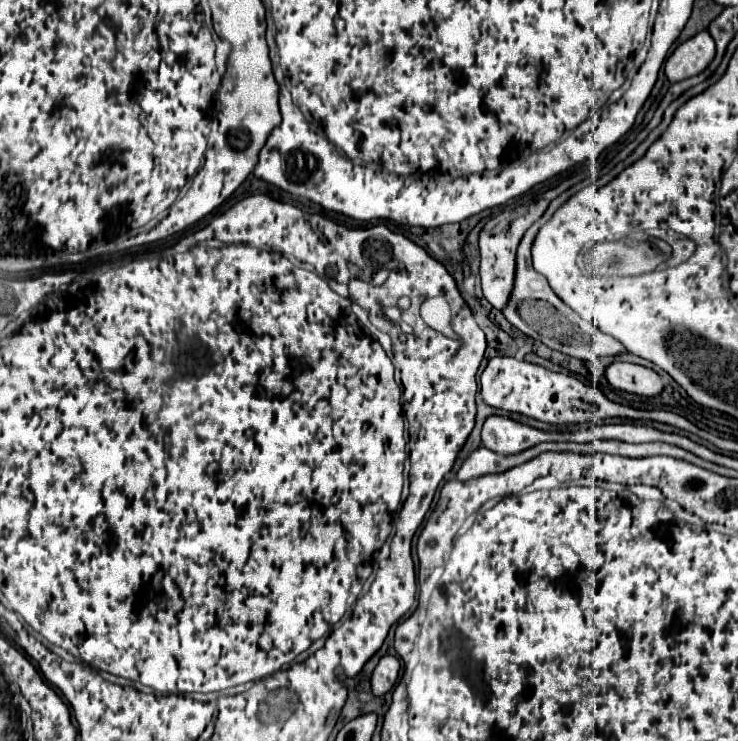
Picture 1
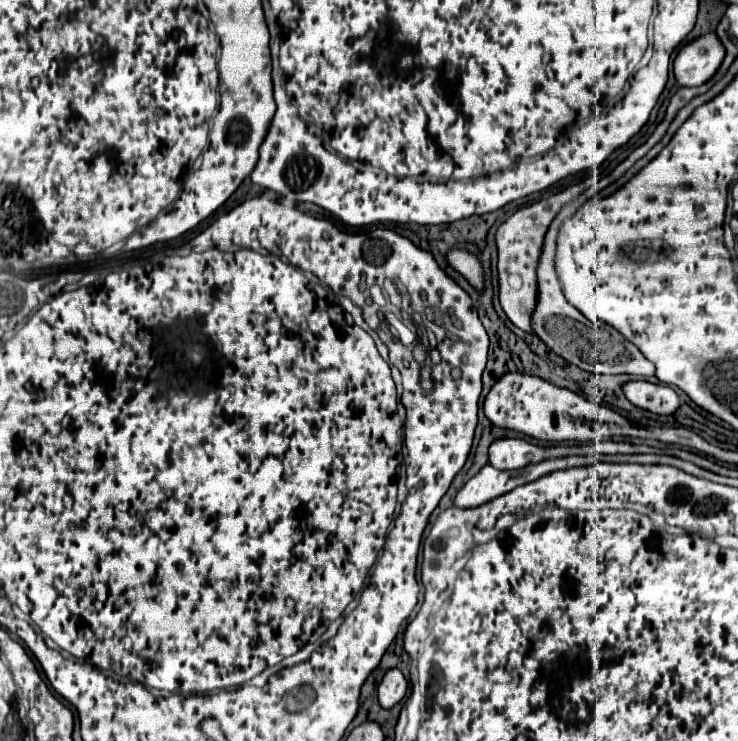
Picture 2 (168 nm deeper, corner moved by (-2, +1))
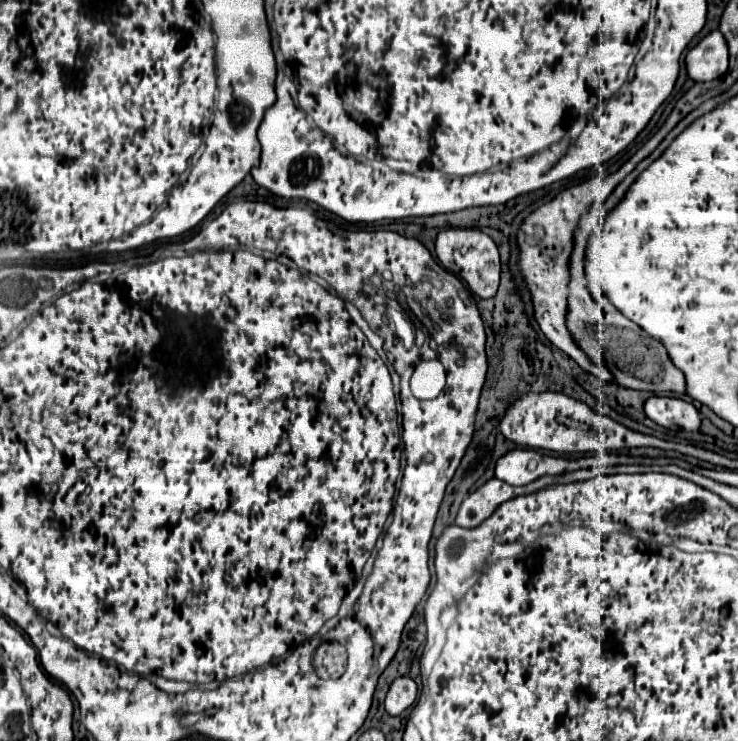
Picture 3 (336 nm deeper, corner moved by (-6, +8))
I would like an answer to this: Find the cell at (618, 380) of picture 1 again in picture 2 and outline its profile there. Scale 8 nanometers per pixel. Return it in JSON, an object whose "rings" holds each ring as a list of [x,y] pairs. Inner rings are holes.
{"rings":[[[645,380],[639,382],[627,382],[623,386],[623,392],[631,404],[635,404],[641,410],[653,412],[653,414],[675,414],[681,406],[679,396],[673,388],[665,384],[651,384]]]}

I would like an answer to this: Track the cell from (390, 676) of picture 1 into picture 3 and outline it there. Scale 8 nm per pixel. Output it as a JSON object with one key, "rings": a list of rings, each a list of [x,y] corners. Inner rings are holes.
{"rings":[[[399,677],[391,683],[387,697],[385,697],[385,709],[389,715],[401,715],[407,707],[411,707],[417,699],[417,685],[411,677]]]}

